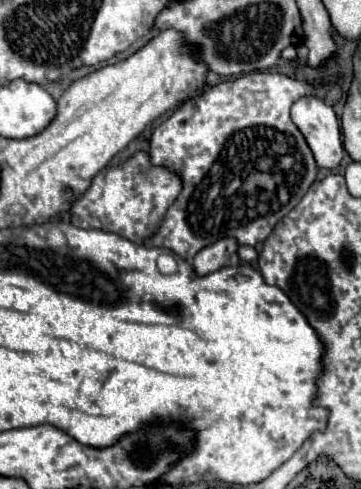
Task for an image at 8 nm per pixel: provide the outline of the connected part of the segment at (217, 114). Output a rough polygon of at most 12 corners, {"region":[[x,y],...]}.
{"region":[[222,81],[152,131],[182,179],[144,245],[192,261],[266,241],[318,175],[294,101],[336,83]]}

